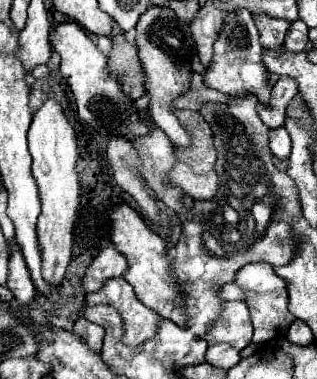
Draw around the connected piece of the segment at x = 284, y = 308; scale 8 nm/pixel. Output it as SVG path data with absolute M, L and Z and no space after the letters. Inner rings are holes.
M256 262L256 264L248 264L244 268L240 268L236 272L236 280L234 280L246 294L244 302L248 306L252 324L254 324L254 338L252 342L260 344L266 340L276 338L276 334L286 334L286 330L290 328L290 324L296 320L290 310L288 310L288 284L284 278L280 278L274 272L272 264L266 262Z

